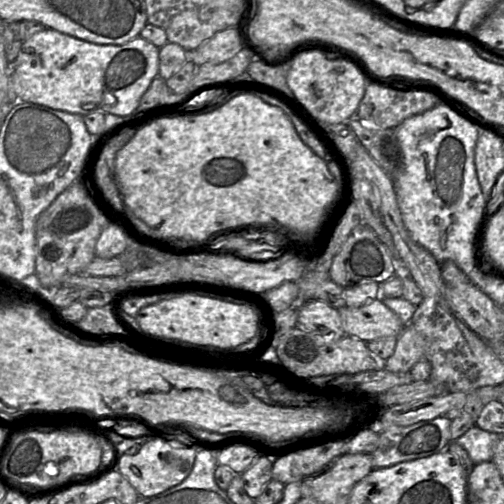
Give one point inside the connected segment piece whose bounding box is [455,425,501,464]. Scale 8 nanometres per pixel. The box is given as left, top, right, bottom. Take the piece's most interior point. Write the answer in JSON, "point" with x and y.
{"point":[480,444]}

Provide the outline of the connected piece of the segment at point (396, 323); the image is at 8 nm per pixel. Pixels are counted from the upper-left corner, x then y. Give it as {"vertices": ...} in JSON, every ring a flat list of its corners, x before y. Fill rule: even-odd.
{"vertices":[[379,297,358,308,338,309,345,335,366,343,382,337,398,337,405,325]]}

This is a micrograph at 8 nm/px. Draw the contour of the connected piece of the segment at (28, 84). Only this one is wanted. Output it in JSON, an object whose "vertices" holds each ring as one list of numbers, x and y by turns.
{"vertices":[[45,29,43,31,35,33,30,38,23,41,17,58,13,63,11,63,10,66,11,88,13,89,14,93,17,95,19,100,44,105,55,110,66,111,69,113,79,114,82,116,85,116,93,112,101,112,105,114,114,114,117,116,131,117,135,114,134,111,139,106,140,99,146,92,146,90,149,88,152,80,158,76,158,69,159,69,159,48,140,36,134,38,133,40,123,45,107,45,90,43,75,38,73,36,60,33,56,30]]}

